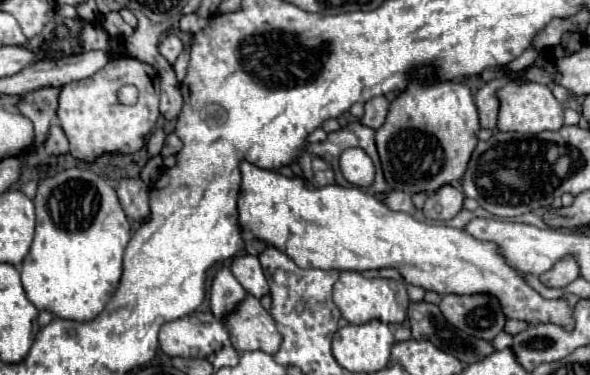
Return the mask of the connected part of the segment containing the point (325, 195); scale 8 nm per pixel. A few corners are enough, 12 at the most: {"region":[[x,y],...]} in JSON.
{"region":[[240,163],[238,225],[298,267],[396,267],[570,325],[498,247]]}

